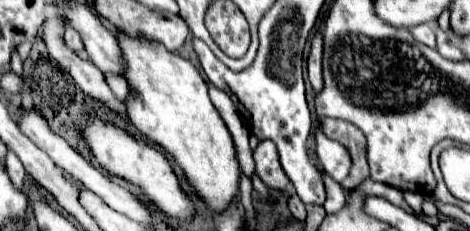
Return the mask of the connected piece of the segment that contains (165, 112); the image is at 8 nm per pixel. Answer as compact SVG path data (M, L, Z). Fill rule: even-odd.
M117 31L115 37L127 61L125 79L133 89L133 97L127 101L133 125L173 157L193 193L201 197L215 215L223 213L239 195L239 163L235 159L231 133L209 99L207 83L191 61L167 53L163 45L127 37L123 31Z

